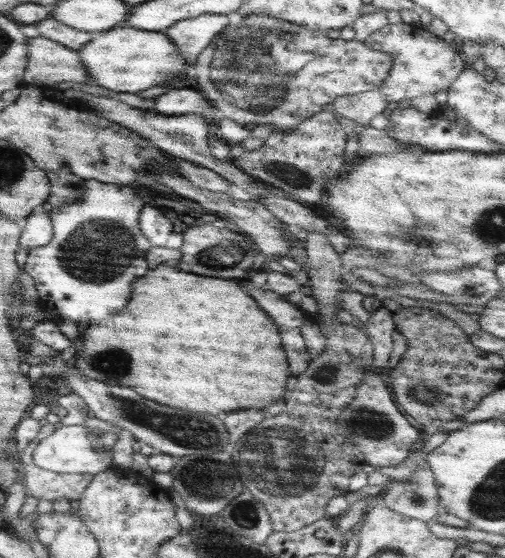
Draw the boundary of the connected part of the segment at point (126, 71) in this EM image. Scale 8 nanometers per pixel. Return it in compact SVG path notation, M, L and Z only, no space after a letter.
M127 25L103 31L101 36L80 46L76 53L90 78L89 83L113 92L135 94L151 86L164 86L192 67L163 32L137 30Z

